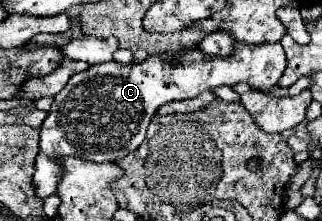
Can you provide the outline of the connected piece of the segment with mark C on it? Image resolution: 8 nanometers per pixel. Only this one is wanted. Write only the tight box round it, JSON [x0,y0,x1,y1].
[33,42,287,198]

